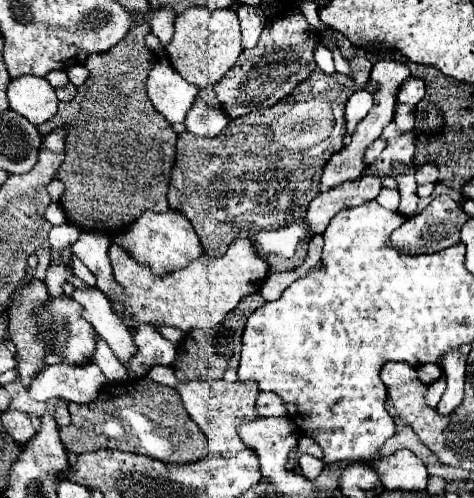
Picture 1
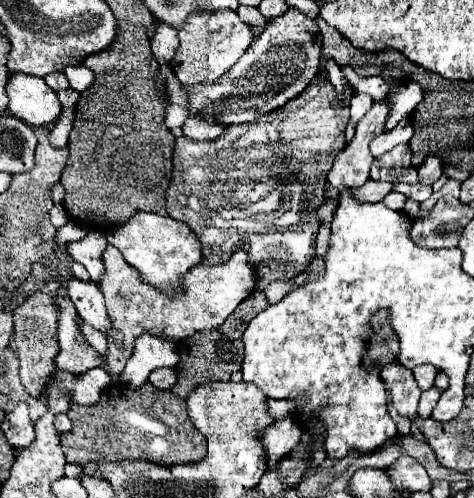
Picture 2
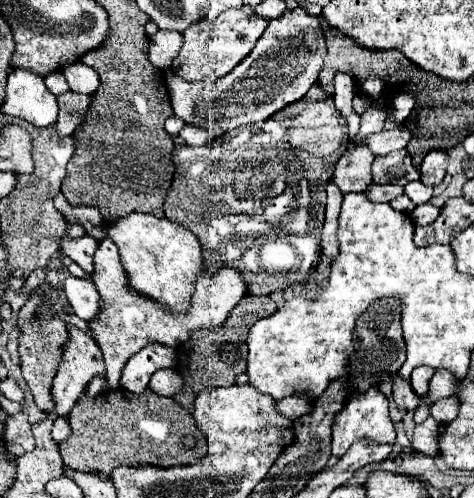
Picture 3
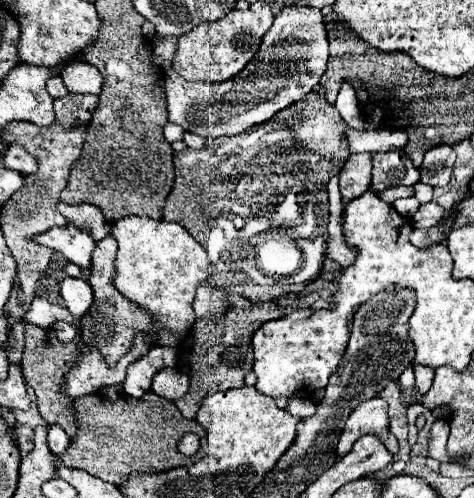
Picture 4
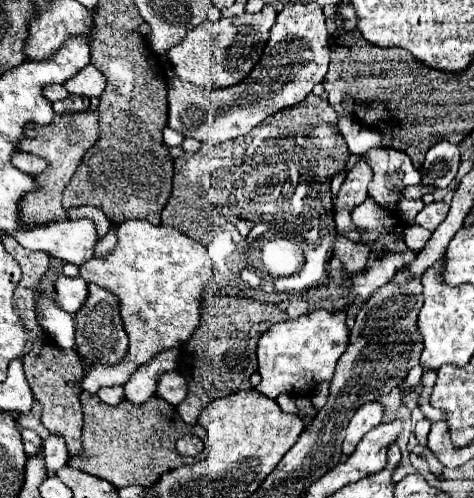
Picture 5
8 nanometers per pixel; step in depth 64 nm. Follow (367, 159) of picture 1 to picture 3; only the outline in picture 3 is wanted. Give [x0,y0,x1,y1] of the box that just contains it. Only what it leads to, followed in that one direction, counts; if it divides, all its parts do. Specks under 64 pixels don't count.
[366,128,412,154]

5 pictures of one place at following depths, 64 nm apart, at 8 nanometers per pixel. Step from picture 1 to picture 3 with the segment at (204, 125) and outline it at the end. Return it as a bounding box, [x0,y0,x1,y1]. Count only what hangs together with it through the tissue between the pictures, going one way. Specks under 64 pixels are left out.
[180,124,212,146]

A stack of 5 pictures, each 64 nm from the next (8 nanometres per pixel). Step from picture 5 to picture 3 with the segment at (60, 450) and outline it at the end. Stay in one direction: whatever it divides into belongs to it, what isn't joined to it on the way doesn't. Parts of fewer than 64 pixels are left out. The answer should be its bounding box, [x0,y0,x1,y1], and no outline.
[52,416,70,444]

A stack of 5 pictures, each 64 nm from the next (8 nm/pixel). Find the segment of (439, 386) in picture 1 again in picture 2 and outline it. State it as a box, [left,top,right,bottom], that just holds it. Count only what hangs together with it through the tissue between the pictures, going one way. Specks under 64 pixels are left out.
[418,386,440,418]

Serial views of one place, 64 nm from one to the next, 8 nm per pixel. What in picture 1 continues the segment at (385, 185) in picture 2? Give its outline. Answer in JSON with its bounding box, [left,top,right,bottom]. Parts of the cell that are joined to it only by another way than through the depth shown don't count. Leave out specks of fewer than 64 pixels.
[304,174,382,234]

